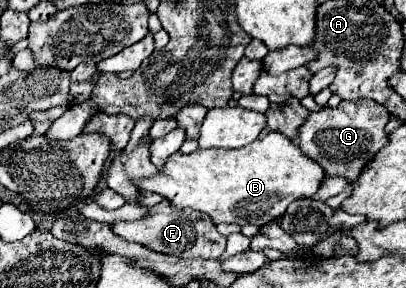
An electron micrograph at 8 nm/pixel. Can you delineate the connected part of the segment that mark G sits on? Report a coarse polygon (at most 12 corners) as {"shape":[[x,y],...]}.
{"shape":[[373,100],[311,112],[299,148],[357,182],[387,144],[389,112]]}

